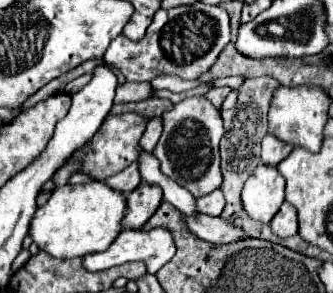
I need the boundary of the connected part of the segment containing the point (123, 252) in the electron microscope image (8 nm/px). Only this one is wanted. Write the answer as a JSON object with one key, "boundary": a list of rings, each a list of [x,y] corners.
{"boundary":[[[124,229],[106,251],[86,255],[82,263],[88,271],[104,271],[120,265],[118,261],[142,261],[150,273],[156,273],[174,257],[174,251],[174,239],[168,229]]]}

